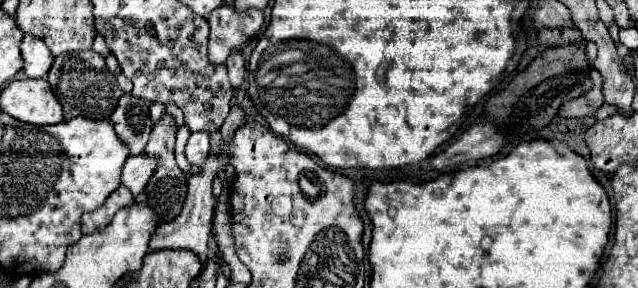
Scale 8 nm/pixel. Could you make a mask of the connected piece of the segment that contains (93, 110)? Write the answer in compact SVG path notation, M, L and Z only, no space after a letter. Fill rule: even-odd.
M94 50L56 56L48 72L48 82L56 100L62 104L64 120L72 120L74 116L84 116L88 120L108 120L122 96L122 90L118 88L116 78L110 76L104 58Z

